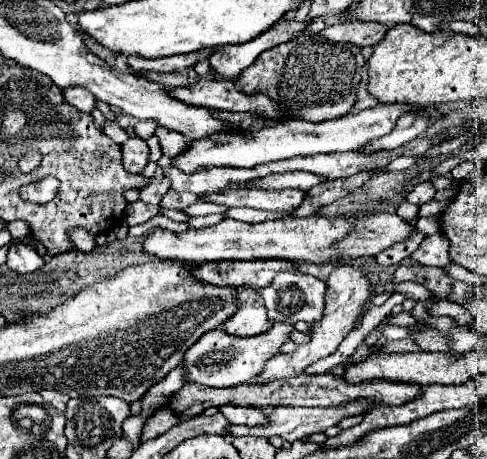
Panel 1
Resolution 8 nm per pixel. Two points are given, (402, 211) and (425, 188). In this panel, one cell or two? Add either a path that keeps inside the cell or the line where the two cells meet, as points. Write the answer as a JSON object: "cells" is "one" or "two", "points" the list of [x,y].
{"cells":"two","points":[[406,200],[420,206]]}

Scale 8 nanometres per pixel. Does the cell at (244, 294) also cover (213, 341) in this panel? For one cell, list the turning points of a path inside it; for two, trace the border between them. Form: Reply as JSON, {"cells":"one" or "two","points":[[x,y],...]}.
{"cells":"two","points":[[221,327],[225,333],[235,337],[254,337],[271,329],[274,322]]}

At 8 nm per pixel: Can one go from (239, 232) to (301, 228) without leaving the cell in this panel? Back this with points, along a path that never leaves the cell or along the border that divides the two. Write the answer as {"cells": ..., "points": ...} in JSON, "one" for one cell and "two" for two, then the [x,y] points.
{"cells":"one","points":[[282,237]]}

